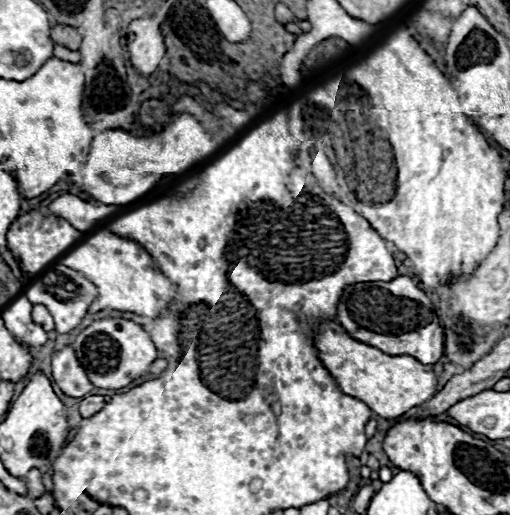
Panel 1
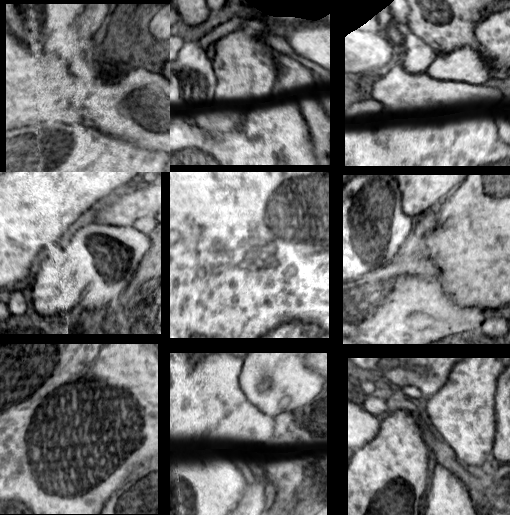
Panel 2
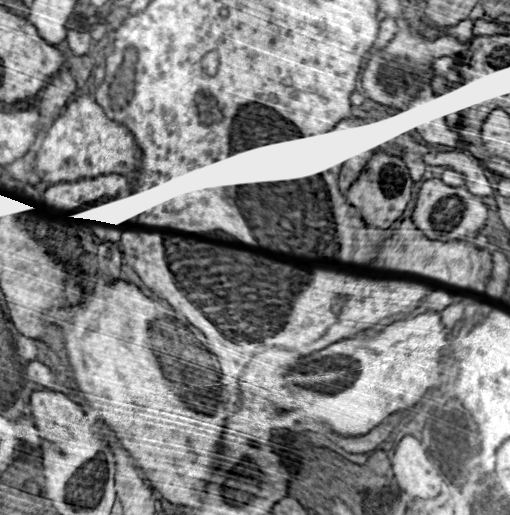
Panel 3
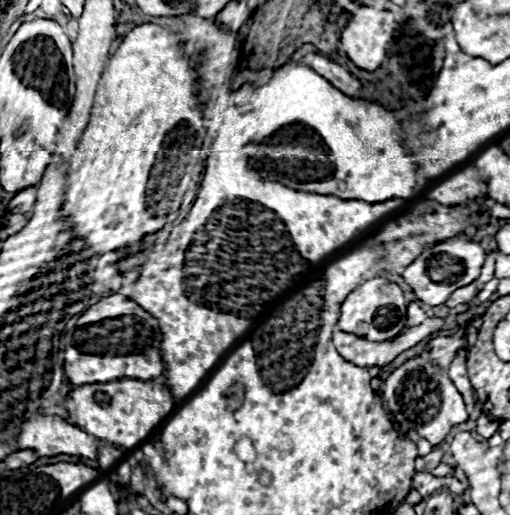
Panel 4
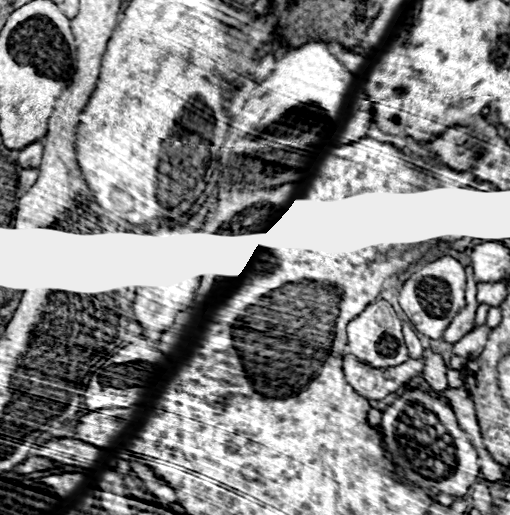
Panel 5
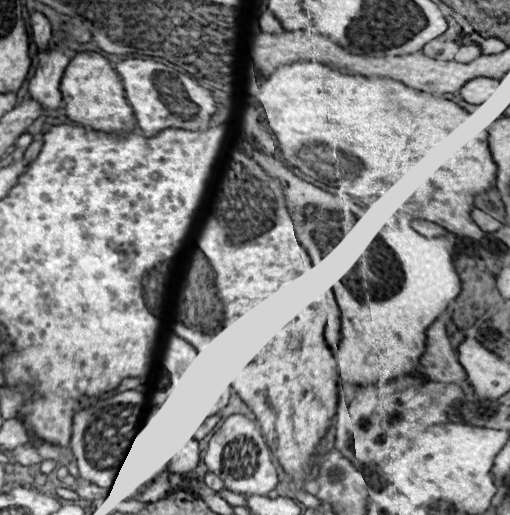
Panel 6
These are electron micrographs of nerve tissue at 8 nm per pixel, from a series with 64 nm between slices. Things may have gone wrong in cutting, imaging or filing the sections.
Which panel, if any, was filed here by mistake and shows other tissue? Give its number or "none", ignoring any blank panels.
none

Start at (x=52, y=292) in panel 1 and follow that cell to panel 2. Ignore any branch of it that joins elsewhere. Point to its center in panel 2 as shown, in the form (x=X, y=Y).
(x=189, y=80)

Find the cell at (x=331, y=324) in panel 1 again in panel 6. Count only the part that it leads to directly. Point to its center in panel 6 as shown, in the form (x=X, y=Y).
(x=93, y=100)

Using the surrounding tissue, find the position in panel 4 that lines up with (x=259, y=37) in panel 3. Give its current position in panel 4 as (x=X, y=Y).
(x=303, y=468)

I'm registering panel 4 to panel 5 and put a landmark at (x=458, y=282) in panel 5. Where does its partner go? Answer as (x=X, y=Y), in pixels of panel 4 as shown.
(x=477, y=258)

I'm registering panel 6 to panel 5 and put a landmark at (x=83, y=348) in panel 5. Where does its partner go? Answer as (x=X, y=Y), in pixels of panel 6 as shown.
(x=199, y=57)

